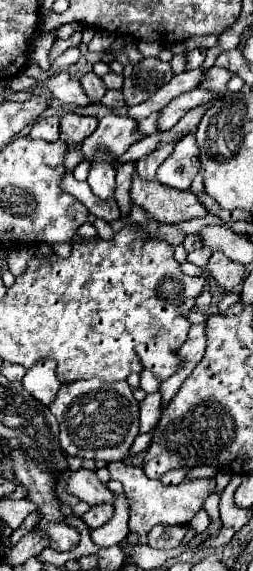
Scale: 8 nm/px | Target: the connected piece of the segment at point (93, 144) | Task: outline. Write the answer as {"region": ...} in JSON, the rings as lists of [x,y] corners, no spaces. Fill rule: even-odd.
{"region":[[[104,116],[98,122],[98,128],[82,142],[82,152],[90,160],[98,148],[106,148],[112,154],[120,156],[134,142],[142,140],[144,134],[138,130],[138,122],[130,116]]]}

